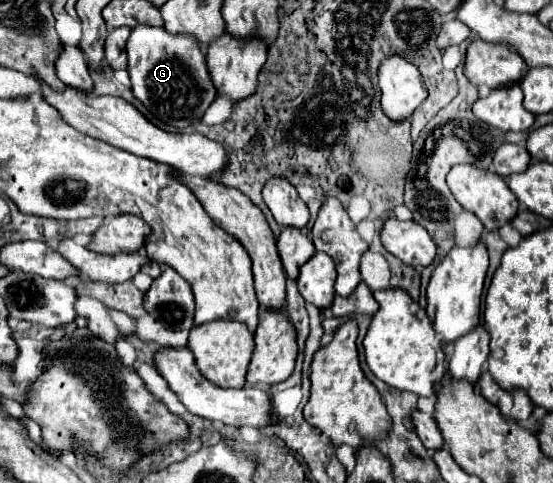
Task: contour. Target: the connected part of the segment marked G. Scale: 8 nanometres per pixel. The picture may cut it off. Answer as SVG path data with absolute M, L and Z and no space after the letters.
M141 23L131 31L127 41L129 77L133 95L163 123L173 127L187 127L203 117L207 107L215 101L215 85L207 71L205 53L193 35L169 33L165 27L151 27Z

